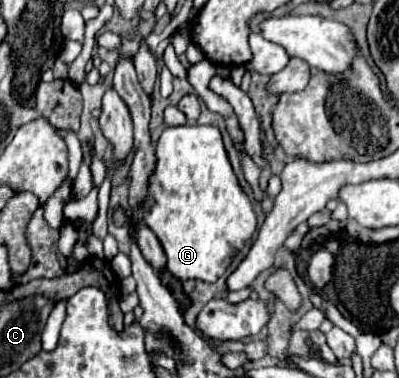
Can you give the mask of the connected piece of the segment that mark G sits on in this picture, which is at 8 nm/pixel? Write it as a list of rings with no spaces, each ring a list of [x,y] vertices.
[[[199,124],[169,126],[169,128],[163,130],[161,138],[159,138],[157,144],[155,144],[155,158],[157,158],[157,160],[155,160],[155,170],[153,170],[153,174],[151,174],[149,182],[147,182],[147,200],[145,200],[149,212],[145,212],[143,220],[145,220],[145,224],[155,232],[155,236],[159,238],[159,242],[161,242],[161,246],[163,246],[163,252],[165,252],[165,256],[167,256],[167,270],[169,270],[175,278],[179,278],[179,280],[197,278],[197,280],[203,280],[203,282],[215,282],[215,280],[227,270],[227,266],[231,264],[235,252],[239,252],[239,250],[245,246],[245,242],[253,236],[253,232],[255,232],[255,228],[257,228],[257,216],[255,216],[255,212],[253,212],[253,204],[251,204],[251,200],[247,198],[247,194],[241,190],[241,186],[239,186],[239,182],[237,182],[237,178],[235,178],[235,174],[233,174],[233,170],[231,170],[231,164],[229,164],[229,160],[227,160],[225,148],[223,148],[221,132],[219,132],[219,128],[215,128],[215,126],[199,126]]]

